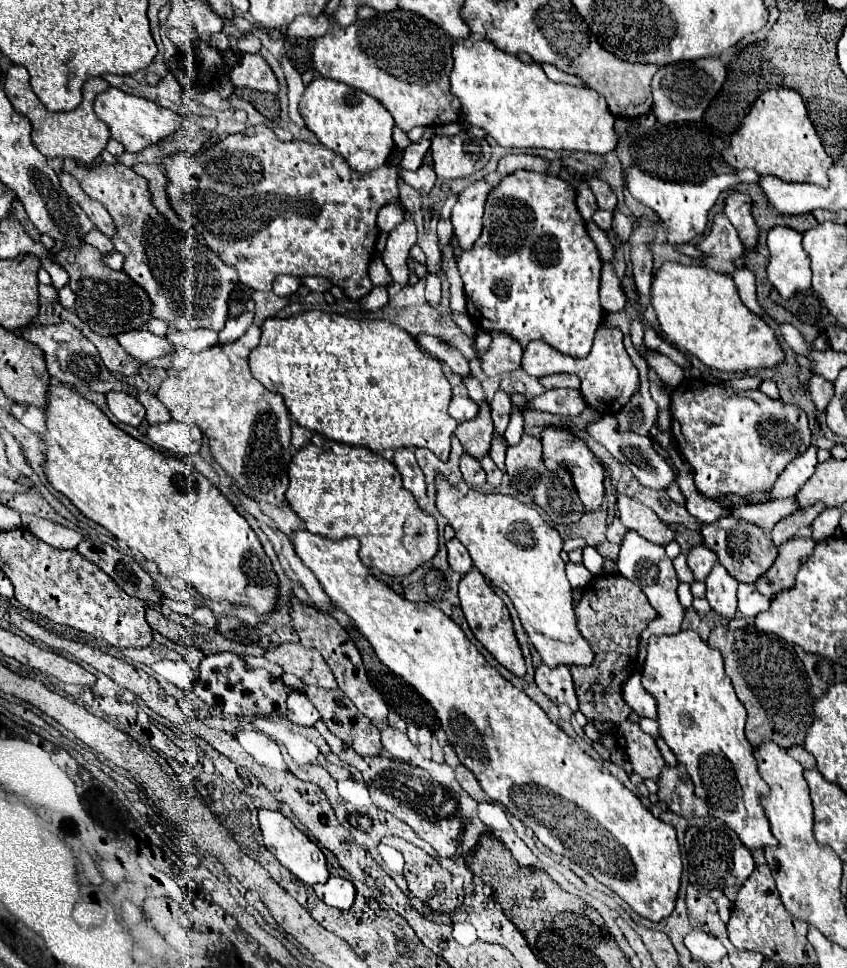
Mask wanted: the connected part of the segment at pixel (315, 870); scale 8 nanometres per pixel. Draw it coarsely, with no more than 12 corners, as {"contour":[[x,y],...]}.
{"contour":[[259,810],[267,850],[301,882],[329,880],[327,860],[295,824]]}

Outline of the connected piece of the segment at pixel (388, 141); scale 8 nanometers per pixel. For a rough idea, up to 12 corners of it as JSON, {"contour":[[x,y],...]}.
{"contour":[[317,76],[299,114],[361,174],[395,148],[395,120],[369,94]]}

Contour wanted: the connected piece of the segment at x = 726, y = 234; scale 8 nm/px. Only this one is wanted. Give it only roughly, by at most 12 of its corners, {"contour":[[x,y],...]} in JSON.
{"contour":[[723,212],[695,248],[701,262],[721,274],[733,274],[745,250]]}

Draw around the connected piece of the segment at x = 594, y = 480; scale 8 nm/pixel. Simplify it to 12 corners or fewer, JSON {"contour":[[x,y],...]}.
{"contour":[[543,430],[543,458],[565,464],[585,510],[605,498],[605,470],[585,440]]}

